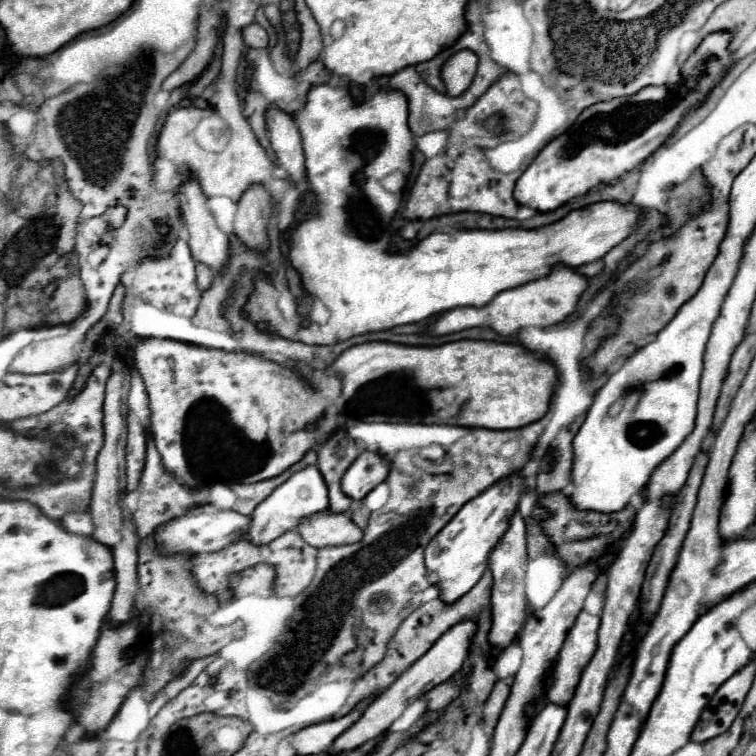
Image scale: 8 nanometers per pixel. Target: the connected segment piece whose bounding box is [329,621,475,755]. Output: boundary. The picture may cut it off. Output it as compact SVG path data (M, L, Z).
M463 621L455 627L451 627L417 663L413 663L393 685L389 685L381 695L377 695L367 705L367 711L363 711L363 715L347 731L343 731L343 735L339 735L339 739L335 739L329 753L341 755L345 751L353 751L353 749L365 745L367 741L387 733L391 723L397 717L401 717L401 713L407 705L411 705L415 699L423 697L427 691L431 691L431 687L437 687L439 683L445 683L447 679L451 679L451 675L455 675L463 667L463 661L467 659L467 653L469 653L469 639L473 637L473 633L475 633L473 621Z

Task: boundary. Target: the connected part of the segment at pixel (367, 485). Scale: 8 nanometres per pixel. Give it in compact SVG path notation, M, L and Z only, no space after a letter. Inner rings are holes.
M363 451L347 469L341 481L341 489L351 499L363 499L373 487L385 481L389 473L389 461L377 451Z

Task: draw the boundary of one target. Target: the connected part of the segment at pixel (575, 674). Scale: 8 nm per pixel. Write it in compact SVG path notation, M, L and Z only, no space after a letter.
M581 611L573 629L569 631L555 665L555 681L547 693L549 703L563 703L567 707L575 695L575 687L583 675L583 667L595 655L595 643L599 633L599 615Z

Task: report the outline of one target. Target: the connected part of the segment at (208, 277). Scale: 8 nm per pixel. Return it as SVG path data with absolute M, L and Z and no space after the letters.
M197 263L195 265L195 271L197 271L197 283L199 283L199 289L205 291L211 281L213 281L213 271L209 267L203 267L203 263Z

